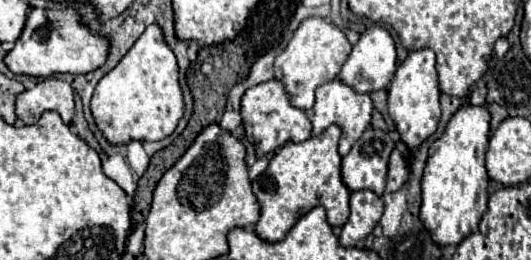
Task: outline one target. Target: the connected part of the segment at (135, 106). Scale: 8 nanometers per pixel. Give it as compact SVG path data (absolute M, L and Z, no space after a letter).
M147 26L121 62L99 80L91 98L91 112L111 144L127 144L131 140L153 142L173 134L177 122L183 118L185 102L177 58L167 46L161 26Z

